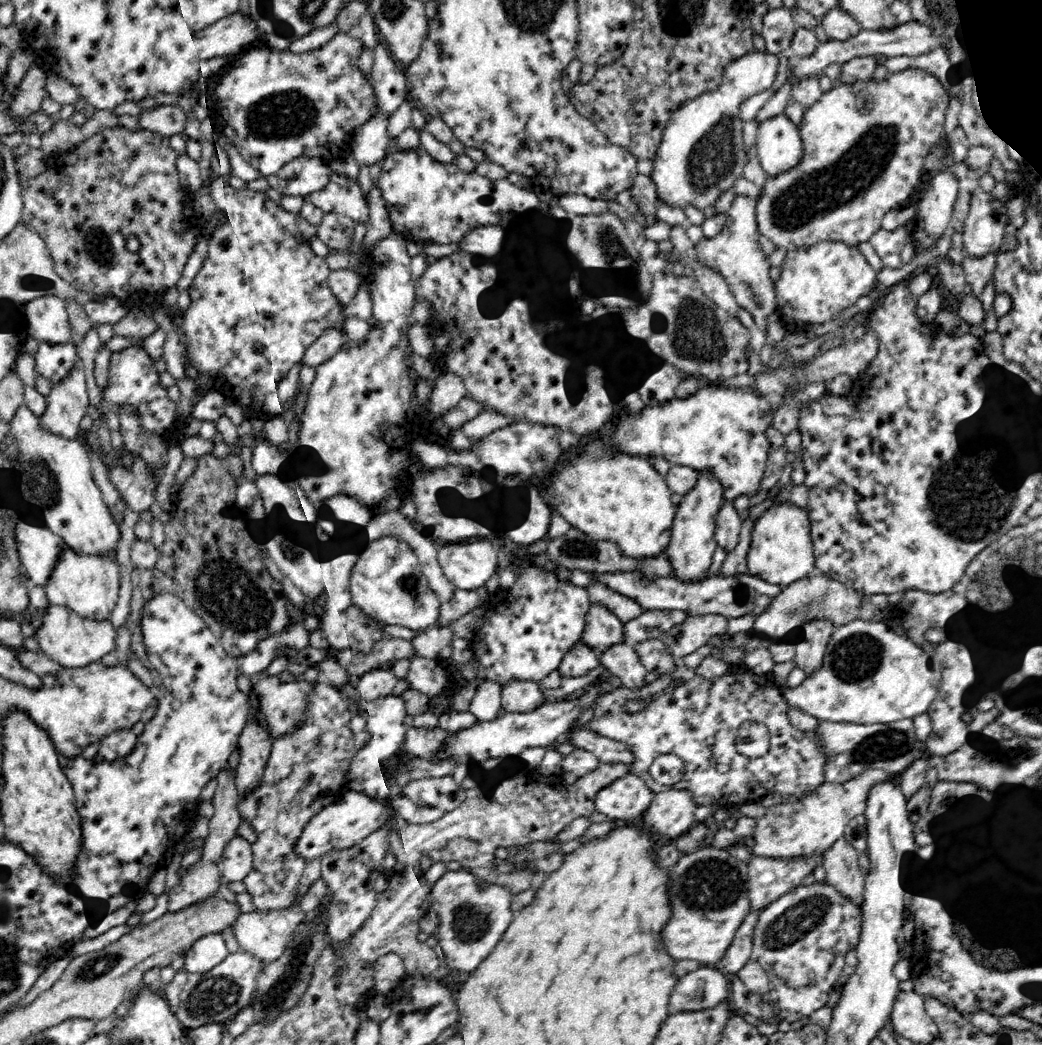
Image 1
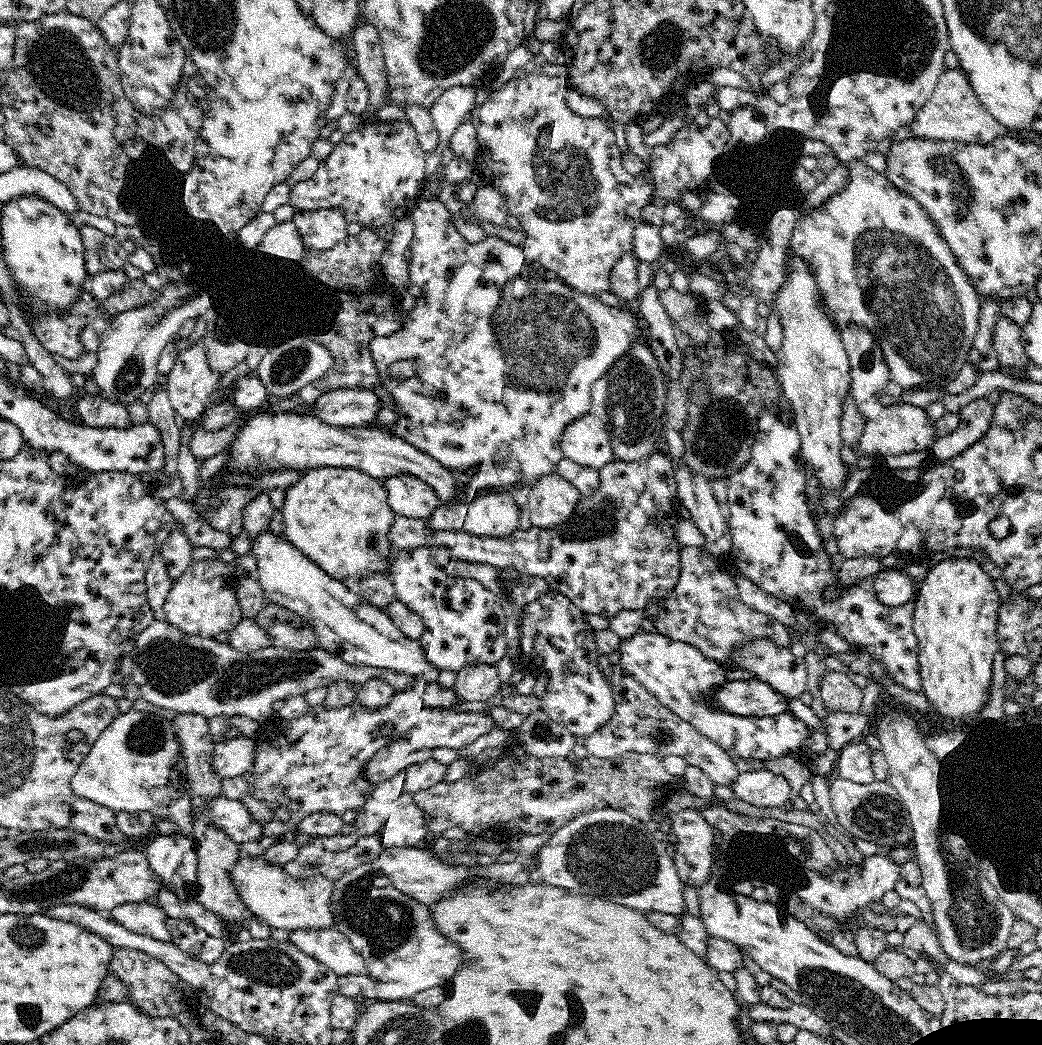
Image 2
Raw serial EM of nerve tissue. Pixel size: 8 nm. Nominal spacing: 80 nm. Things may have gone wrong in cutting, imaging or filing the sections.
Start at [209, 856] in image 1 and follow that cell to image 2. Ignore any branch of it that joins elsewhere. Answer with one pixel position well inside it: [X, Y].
[838, 692]

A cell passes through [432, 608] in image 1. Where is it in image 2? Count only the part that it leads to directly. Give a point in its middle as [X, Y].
[552, 500]

